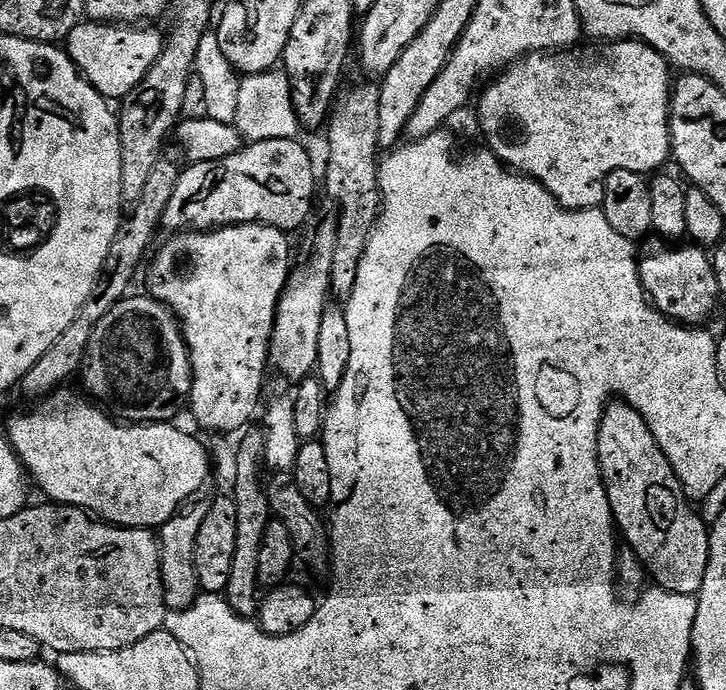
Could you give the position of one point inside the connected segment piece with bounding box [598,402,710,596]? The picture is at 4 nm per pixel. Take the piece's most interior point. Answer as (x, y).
(651, 509)

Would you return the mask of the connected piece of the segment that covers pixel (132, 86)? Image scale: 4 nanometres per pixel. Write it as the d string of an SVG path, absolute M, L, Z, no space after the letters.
M88 18L78 26L74 26L74 30L70 30L66 51L80 69L84 79L89 80L98 90L98 94L102 94L109 102L123 102L139 86L142 78L150 74L150 68L158 62L164 50L165 33L152 27L156 26L133 26L128 22L101 22Z

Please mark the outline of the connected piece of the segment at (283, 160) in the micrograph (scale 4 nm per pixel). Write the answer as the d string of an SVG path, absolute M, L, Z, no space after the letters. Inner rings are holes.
M299 139L295 140L257 140L241 147L239 152L230 154L221 160L211 160L201 164L192 164L185 167L180 173L180 181L174 190L174 198L170 198L170 206L164 211L164 224L170 226L173 224L176 230L184 230L191 226L196 230L215 230L218 228L227 228L229 224L268 224L272 228L279 228L285 234L292 234L295 228L300 228L308 220L308 215L312 212L312 199L316 196L316 180L318 184L318 172L312 165L312 156L306 149L300 145Z

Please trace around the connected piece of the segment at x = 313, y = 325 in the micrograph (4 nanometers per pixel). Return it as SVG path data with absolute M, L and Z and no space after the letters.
M324 220L316 228L316 237L312 240L312 253L308 261L300 269L293 271L288 278L288 284L280 296L276 307L276 321L272 327L272 337L268 347L268 363L273 369L277 368L291 382L305 380L316 372L318 362L318 333L322 327L322 314L329 306L332 292L332 267L334 266L334 246L338 242L337 221Z

